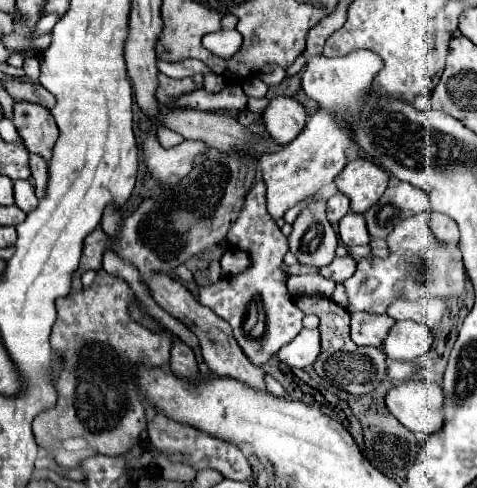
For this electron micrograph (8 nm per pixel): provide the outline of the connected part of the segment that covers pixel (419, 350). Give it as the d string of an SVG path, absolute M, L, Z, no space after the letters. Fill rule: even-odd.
M397 321L383 341L383 351L391 359L413 361L425 355L433 345L433 335L427 327L415 321Z

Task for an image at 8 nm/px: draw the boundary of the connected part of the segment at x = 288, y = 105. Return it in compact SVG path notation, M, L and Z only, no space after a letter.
M275 97L263 113L263 123L267 135L283 147L291 143L299 131L303 131L307 123L307 109L293 97Z

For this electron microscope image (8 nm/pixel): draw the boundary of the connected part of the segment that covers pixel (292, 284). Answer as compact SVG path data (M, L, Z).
M311 273L311 275L297 275L297 277L289 277L287 281L287 289L291 295L321 295L321 297L331 297L335 283L331 283L329 279L323 279L319 273Z

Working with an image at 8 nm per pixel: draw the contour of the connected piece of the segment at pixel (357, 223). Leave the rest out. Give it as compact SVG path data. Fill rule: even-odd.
M349 211L341 221L339 221L339 239L343 245L369 245L369 233L365 227L365 217Z

